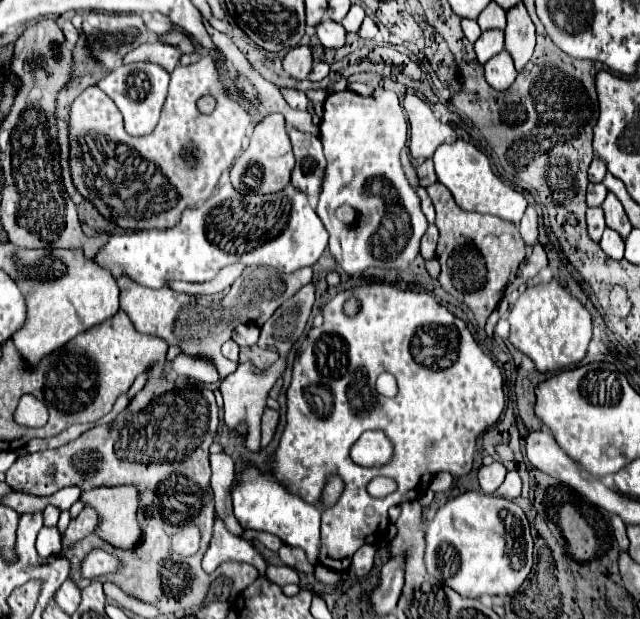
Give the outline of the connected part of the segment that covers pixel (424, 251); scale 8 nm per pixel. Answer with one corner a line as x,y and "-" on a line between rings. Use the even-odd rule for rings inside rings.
429,225
427,233
425,233
423,239
421,239
421,253
419,253
425,261
429,261
429,259
435,257
437,239
439,239
439,231
437,231
437,227
435,227
435,225

